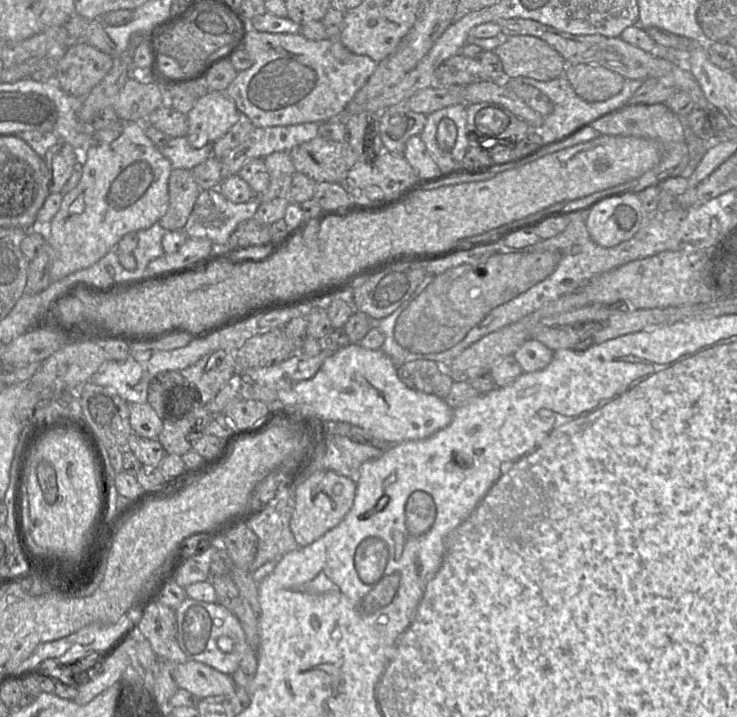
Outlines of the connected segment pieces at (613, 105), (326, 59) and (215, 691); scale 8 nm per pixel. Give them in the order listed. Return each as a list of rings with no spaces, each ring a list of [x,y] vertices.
[[[562,73],[559,77],[549,81],[538,81],[527,77],[518,78],[521,78],[522,83],[531,85],[540,90],[548,96],[553,104],[552,112],[543,118],[543,123],[539,129],[542,140],[545,142],[566,136],[579,128],[589,125],[589,123],[602,117],[603,115],[620,109],[627,103],[627,101],[643,83],[641,80],[626,79],[622,90],[615,96],[605,101],[587,102],[576,94],[565,76],[565,73]]]
[[[249,28],[244,50],[252,58],[252,66],[237,72],[225,94],[234,102],[238,112],[247,116],[255,128],[323,123],[336,119],[377,67],[372,58],[352,53],[340,40],[309,40],[300,33],[267,33]]]
[[[195,660],[178,664],[175,680],[179,688],[191,692],[199,699],[233,693],[235,690],[232,675],[226,675]]]

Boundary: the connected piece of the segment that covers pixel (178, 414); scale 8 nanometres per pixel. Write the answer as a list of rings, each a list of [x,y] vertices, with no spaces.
[[[162,371],[149,383],[147,402],[162,420],[181,419],[198,400],[197,393],[180,371]]]

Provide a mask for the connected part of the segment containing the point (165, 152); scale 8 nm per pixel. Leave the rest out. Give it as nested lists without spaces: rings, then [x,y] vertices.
[[[186,136],[173,137],[163,147],[158,147],[161,154],[167,158],[172,168],[191,170],[204,160],[212,156],[213,143],[208,143],[201,148],[190,145]]]

